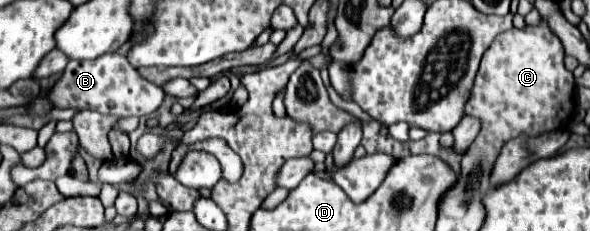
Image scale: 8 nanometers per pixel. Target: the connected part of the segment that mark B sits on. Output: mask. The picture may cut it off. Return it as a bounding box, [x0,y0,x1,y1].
[53,53,165,117]

